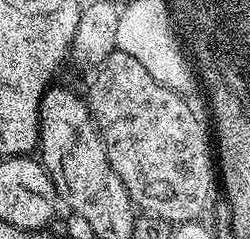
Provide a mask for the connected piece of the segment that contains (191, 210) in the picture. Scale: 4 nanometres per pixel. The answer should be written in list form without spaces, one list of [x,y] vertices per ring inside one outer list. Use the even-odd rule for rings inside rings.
[[[115,51],[98,68],[96,82],[86,93],[92,119],[104,140],[104,150],[110,159],[110,167],[122,179],[133,206],[141,214],[157,217],[171,223],[197,220],[200,212],[212,197],[212,184],[217,184],[218,173],[214,168],[214,141],[207,124],[200,122],[193,102],[185,104],[177,100],[170,87],[162,87],[138,59]]]

